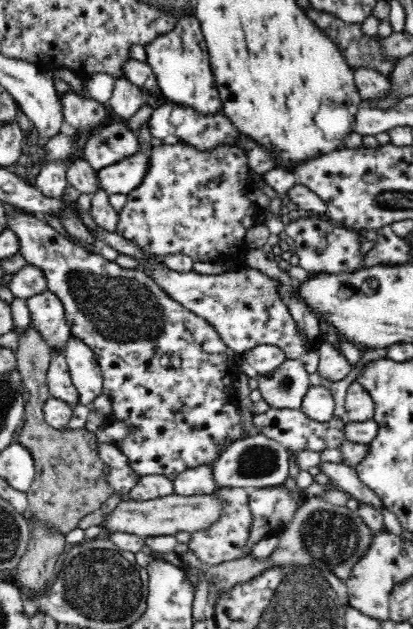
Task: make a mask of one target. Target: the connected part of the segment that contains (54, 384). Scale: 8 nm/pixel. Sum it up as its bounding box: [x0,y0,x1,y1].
[47,350,79,407]

